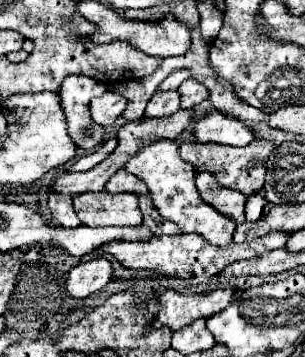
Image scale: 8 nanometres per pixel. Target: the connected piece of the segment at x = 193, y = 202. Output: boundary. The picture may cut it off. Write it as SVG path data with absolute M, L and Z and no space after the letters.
M164 139L160 143L142 147L140 155L134 155L126 163L126 171L146 183L148 193L150 193L152 203L158 209L158 213L164 219L176 223L182 233L198 233L208 243L218 245L218 247L224 247L232 241L232 231L236 229L236 223L232 223L232 219L224 219L224 215L216 215L216 211L212 211L212 207L208 207L200 199L198 189L194 185L194 167L180 159L176 141Z

